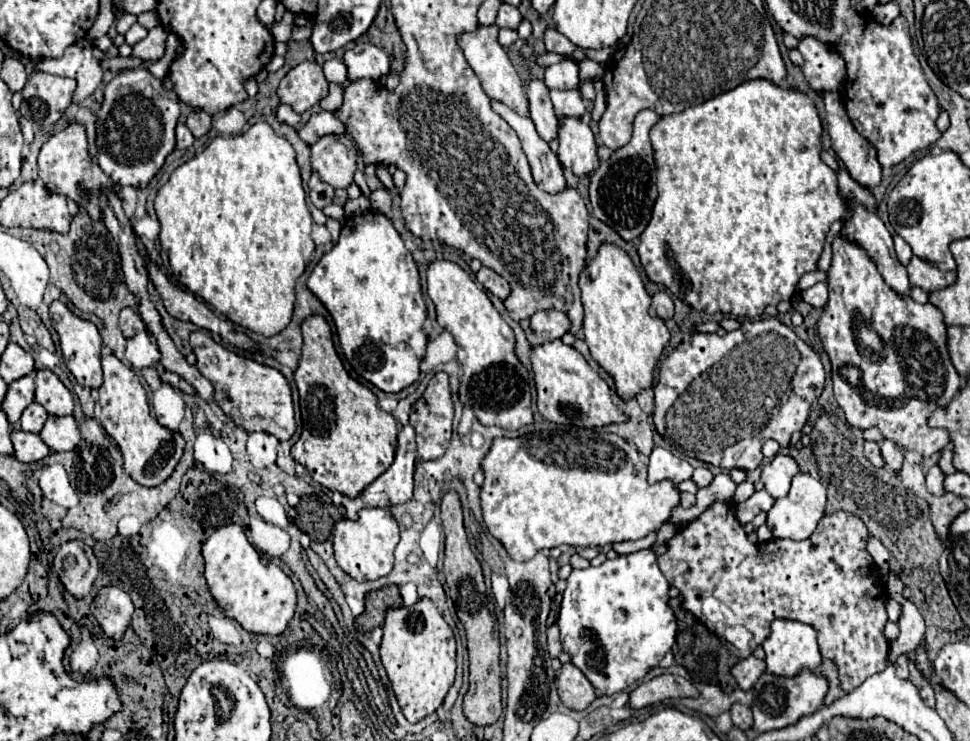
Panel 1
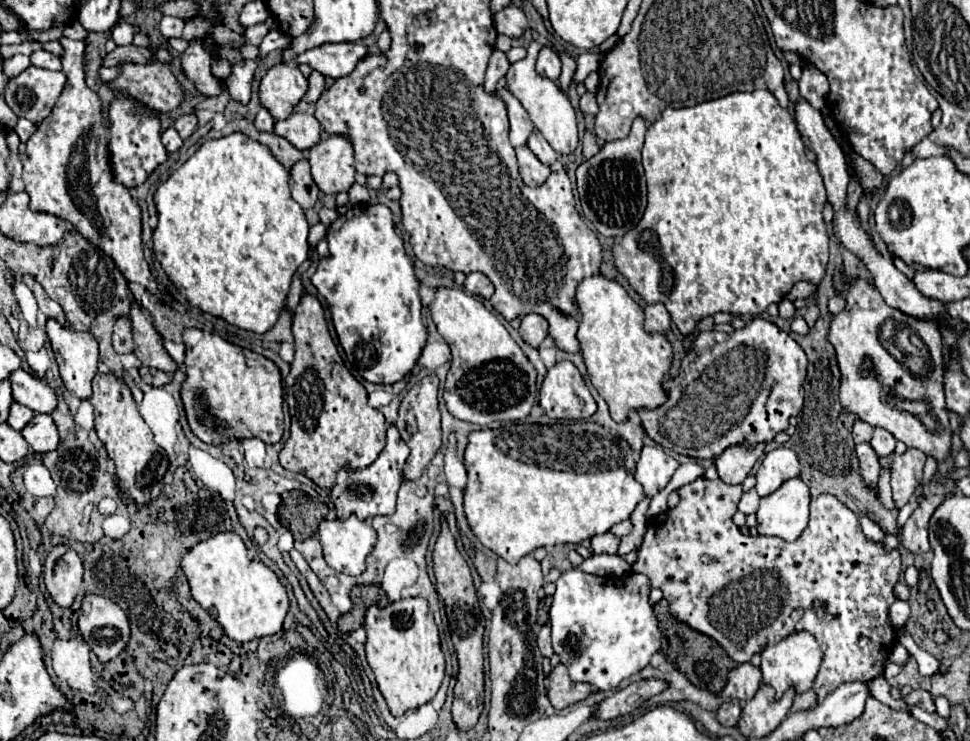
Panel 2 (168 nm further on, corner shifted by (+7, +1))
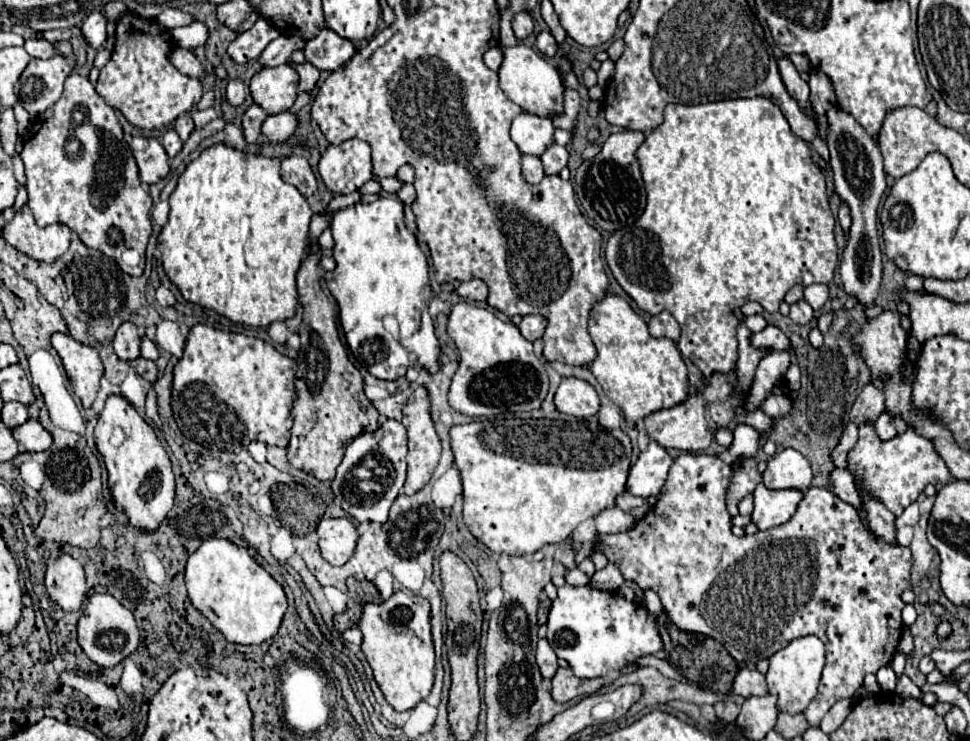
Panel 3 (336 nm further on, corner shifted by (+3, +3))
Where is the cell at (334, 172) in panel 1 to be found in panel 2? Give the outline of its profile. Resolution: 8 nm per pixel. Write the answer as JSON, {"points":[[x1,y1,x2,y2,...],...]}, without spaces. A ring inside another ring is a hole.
{"points":[[331,136,309,150,315,184,325,194,347,192,355,182,353,146,345,136]]}

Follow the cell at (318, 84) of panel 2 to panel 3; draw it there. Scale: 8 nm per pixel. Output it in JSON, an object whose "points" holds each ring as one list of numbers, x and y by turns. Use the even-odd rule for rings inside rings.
{"points":[[289,62,291,68,295,68,295,72,299,74,299,92,311,92,319,80,319,70,309,64,309,62,303,62,303,64,295,64,295,62]]}

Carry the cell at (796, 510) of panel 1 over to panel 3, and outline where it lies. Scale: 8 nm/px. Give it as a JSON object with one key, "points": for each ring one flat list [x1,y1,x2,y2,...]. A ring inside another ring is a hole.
{"points":[[757,484,753,492,751,522,759,530,781,526,795,514,801,500,801,490,767,490,763,484]]}

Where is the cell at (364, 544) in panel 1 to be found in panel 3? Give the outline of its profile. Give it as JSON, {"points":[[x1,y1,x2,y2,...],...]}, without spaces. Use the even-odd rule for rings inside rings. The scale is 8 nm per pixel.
{"points":[[323,518,317,524,317,536,321,556,333,566,343,566,351,558,359,538,357,528,347,518]]}

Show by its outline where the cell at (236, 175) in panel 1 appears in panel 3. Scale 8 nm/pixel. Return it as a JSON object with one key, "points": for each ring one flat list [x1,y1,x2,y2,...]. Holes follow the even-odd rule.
{"points":[[225,144,211,146,179,176,169,204,169,222,157,238,157,248,161,250,167,278,179,288,185,300,247,326,265,328,275,320,295,316,295,272,305,254,313,212,299,190,281,180,279,164,273,158,245,154]]}

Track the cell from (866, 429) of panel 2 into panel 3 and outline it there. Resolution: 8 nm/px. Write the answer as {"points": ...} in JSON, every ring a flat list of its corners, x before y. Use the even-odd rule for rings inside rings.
{"points":[[867,384,861,394,857,396,851,412,849,412,849,420,853,424,861,424,861,420,871,420,875,422,879,418,879,414,885,410,885,394,883,390,875,388,873,384]]}

